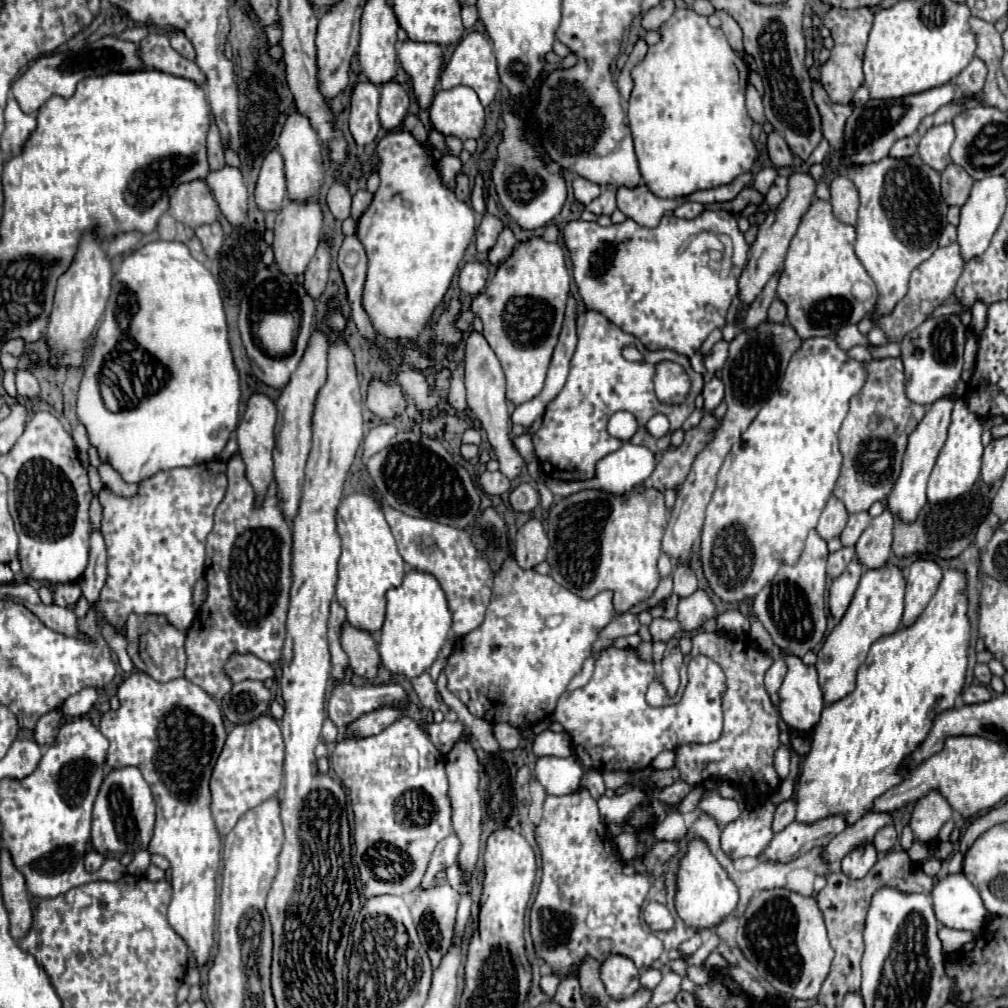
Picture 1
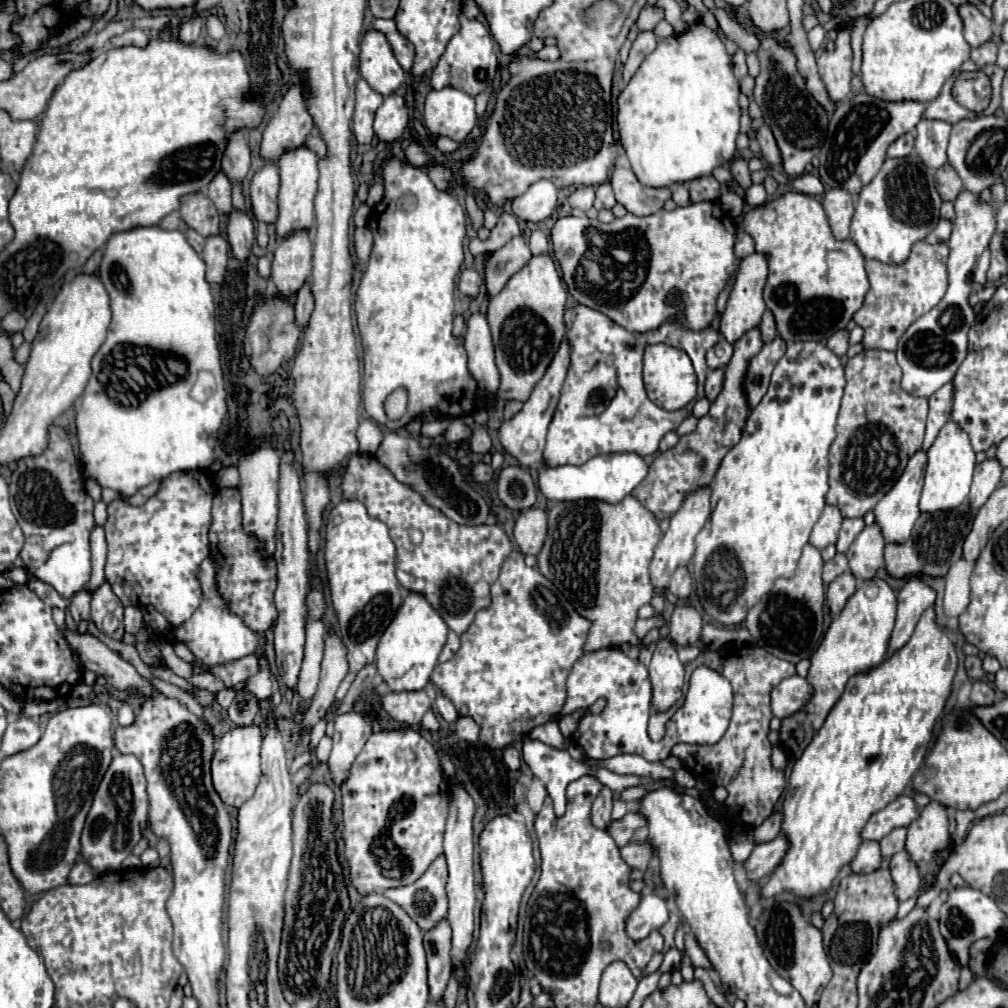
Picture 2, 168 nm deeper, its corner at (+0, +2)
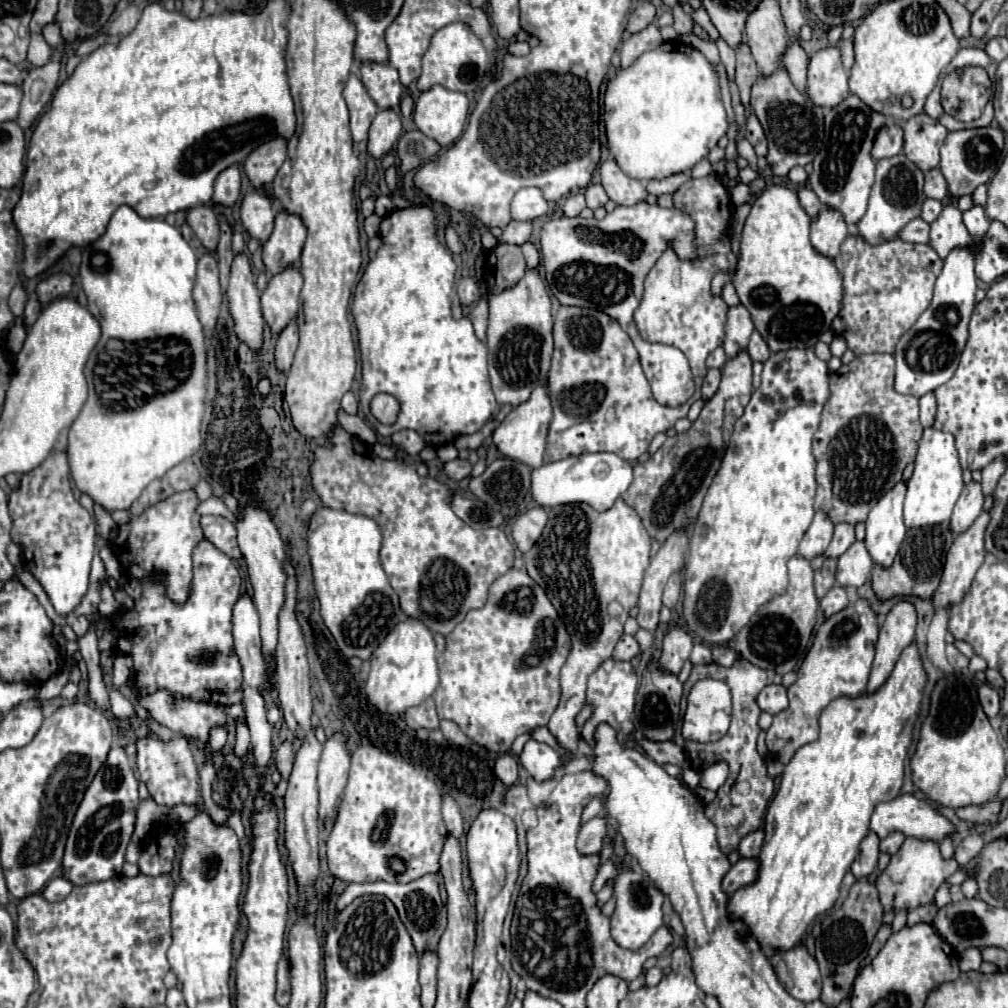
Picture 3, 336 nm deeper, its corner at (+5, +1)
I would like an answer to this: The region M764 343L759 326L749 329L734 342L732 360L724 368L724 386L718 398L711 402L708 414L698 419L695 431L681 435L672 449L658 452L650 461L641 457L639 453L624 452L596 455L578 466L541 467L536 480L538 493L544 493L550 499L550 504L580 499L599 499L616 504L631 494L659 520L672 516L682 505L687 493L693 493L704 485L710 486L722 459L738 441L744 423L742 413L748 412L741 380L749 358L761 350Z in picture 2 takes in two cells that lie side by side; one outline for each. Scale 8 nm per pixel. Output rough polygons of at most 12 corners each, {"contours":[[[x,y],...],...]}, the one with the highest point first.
{"contours":[[[734,342],[724,386],[632,491],[659,520],[710,486],[748,412],[741,380],[764,343]],[[639,453],[596,455],[582,465],[541,467],[550,504],[616,504],[647,477]]]}

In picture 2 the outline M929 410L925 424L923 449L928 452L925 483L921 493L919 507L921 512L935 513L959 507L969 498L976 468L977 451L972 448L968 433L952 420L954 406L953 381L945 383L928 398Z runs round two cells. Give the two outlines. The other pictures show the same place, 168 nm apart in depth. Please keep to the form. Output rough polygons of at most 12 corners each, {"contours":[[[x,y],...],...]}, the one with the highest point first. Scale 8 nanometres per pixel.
{"contours":[[[953,381],[928,398],[923,449],[952,420]],[[949,421],[927,448],[919,507],[935,513],[969,498],[977,451]]]}

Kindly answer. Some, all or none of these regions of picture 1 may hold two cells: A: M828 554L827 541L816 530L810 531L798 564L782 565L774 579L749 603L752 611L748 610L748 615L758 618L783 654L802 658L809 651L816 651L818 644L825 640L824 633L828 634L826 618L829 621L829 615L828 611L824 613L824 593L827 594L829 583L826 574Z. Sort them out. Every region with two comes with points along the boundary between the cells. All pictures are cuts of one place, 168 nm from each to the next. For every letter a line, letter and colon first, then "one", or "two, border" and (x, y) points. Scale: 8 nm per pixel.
A: one

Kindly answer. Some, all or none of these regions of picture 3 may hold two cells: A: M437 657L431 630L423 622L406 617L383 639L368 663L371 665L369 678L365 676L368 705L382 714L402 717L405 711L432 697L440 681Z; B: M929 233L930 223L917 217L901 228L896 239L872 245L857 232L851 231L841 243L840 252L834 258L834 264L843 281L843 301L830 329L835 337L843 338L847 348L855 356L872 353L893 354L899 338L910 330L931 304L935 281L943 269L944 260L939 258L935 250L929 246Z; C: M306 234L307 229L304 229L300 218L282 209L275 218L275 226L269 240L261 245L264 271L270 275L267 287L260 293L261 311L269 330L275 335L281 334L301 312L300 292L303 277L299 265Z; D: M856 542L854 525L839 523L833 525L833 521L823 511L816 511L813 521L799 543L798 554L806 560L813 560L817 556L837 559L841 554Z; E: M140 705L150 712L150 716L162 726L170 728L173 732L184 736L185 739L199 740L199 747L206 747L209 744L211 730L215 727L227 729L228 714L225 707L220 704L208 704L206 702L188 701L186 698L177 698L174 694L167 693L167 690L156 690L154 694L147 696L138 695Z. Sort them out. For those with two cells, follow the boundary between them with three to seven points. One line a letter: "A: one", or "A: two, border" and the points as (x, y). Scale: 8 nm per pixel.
A: one
B: two, border (897, 238), (904, 241), (927, 244)
C: two, border (298, 267), (288, 267), (270, 277)
D: two, border (835, 525), (830, 542), (824, 550), (824, 556)
E: one

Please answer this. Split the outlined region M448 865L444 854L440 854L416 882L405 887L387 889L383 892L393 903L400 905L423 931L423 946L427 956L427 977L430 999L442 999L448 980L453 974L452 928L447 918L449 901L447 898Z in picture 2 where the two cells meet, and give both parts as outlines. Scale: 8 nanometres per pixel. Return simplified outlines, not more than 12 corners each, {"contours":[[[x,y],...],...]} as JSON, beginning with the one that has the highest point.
{"contours":[[[446,857],[416,882],[387,889],[422,931],[447,917]],[[443,917],[423,931],[430,999],[453,974],[452,928]]]}

